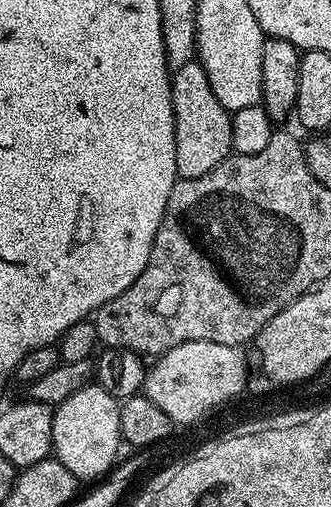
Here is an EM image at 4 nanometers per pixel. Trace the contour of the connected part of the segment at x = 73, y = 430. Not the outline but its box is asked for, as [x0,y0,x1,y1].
[51,383,122,481]

